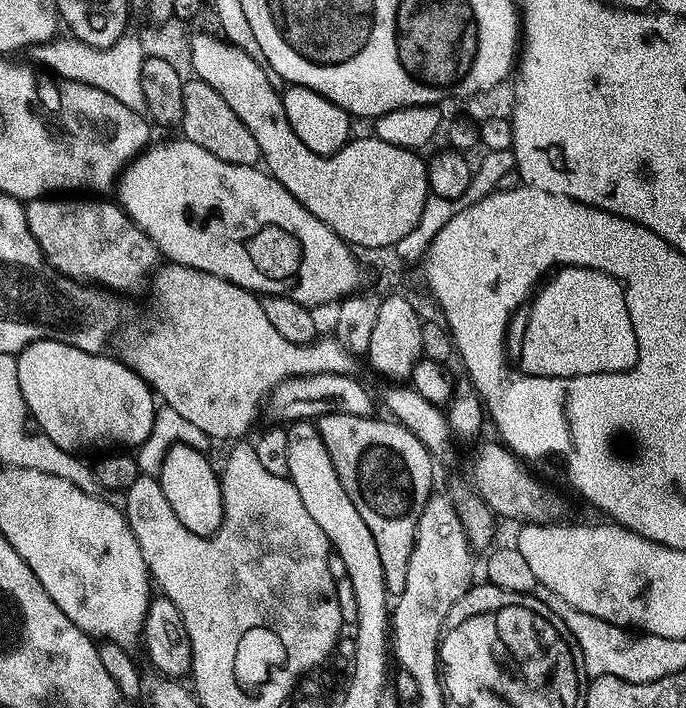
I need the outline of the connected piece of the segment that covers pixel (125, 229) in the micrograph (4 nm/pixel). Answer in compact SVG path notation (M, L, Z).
M41 198L24 204L26 226L30 226L30 234L34 234L34 242L38 242L48 264L72 280L99 286L116 294L136 292L143 284L145 287L162 260L154 241L132 221L119 203L111 200L111 204L108 198L76 199L80 198Z

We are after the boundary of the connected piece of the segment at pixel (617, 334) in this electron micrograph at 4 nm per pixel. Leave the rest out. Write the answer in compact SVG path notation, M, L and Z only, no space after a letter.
M579 266L561 267L552 278L548 285L545 283L535 293L531 301L533 304L528 312L528 325L524 328L524 341L520 344L523 375L589 376L599 372L605 374L627 372L634 367L638 359L638 342L634 334L634 326L630 322L630 314L626 310L624 288L620 281L598 271L597 268Z

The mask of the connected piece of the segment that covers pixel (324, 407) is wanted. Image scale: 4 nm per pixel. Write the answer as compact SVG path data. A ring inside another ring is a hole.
M310 374L283 380L281 384L274 386L274 390L266 397L268 416L272 422L315 421L330 414L375 417L376 404L372 401L367 386L362 381L355 380L356 378L352 374Z

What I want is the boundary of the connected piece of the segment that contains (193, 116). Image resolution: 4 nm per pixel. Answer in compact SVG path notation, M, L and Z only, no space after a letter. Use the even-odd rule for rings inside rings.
M195 78L185 79L182 86L182 122L178 125L183 139L194 142L197 146L210 151L217 158L222 158L223 162L234 163L235 166L259 165L262 157L258 150L258 141L250 130L246 130L242 118L226 106L226 98L214 90L204 80Z

